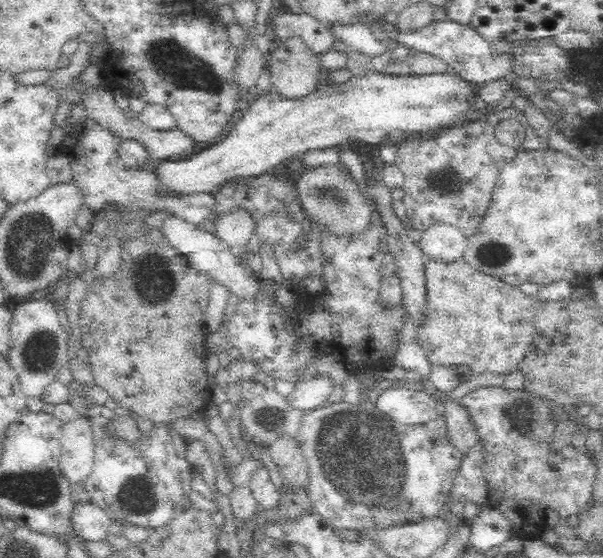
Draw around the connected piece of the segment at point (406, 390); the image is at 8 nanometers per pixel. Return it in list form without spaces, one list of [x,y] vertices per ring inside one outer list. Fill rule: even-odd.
[[[387,387],[379,391],[375,406],[391,420],[405,424],[425,423],[437,415],[437,401],[411,387]]]

